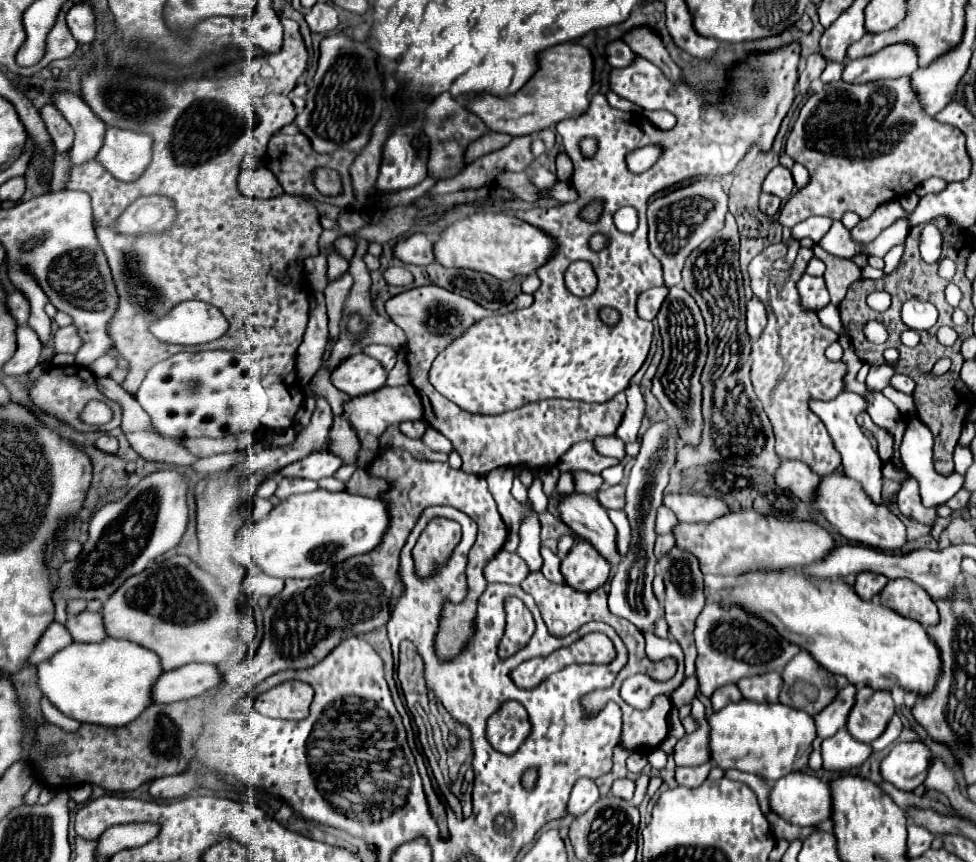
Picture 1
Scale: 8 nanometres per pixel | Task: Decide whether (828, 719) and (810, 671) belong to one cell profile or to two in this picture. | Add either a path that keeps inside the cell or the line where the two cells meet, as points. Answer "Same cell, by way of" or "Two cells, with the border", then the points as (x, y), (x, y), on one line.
Two cells, with the border (813, 716), (828, 708), (828, 705), (832, 704), (836, 695), (849, 684)

